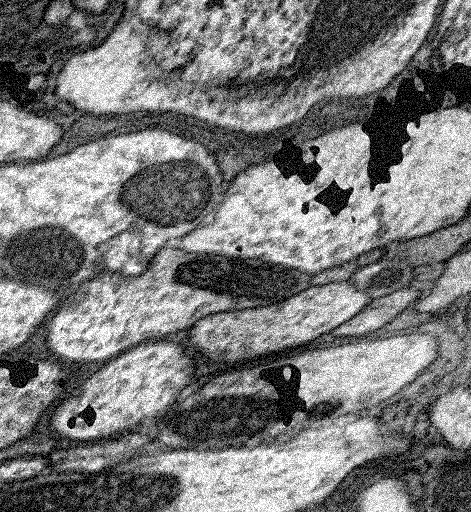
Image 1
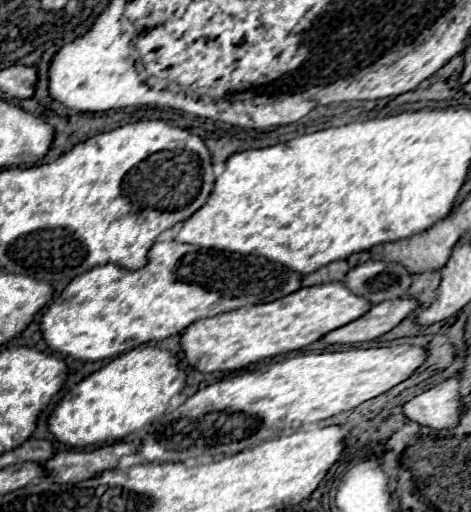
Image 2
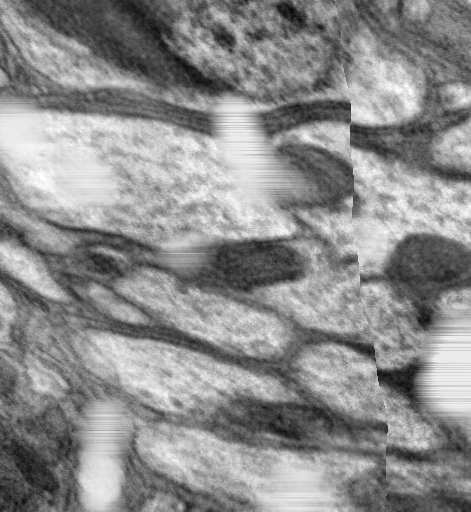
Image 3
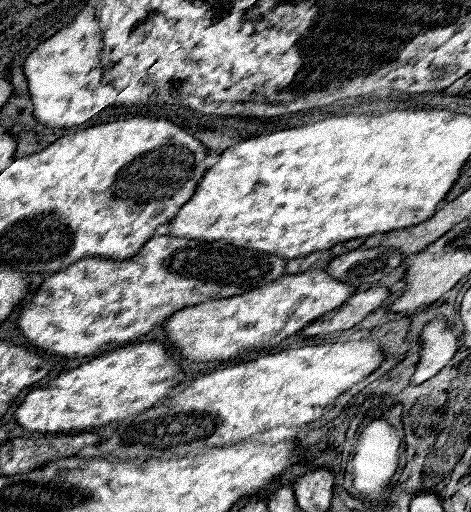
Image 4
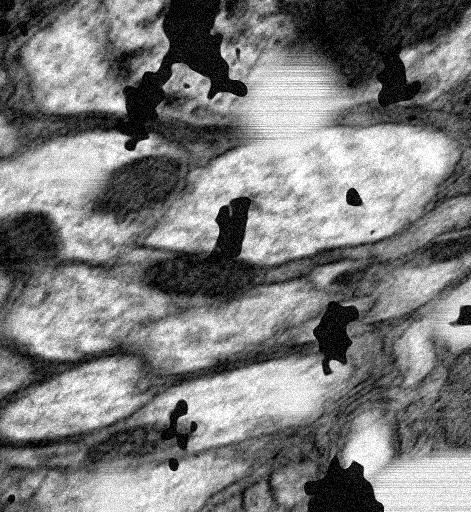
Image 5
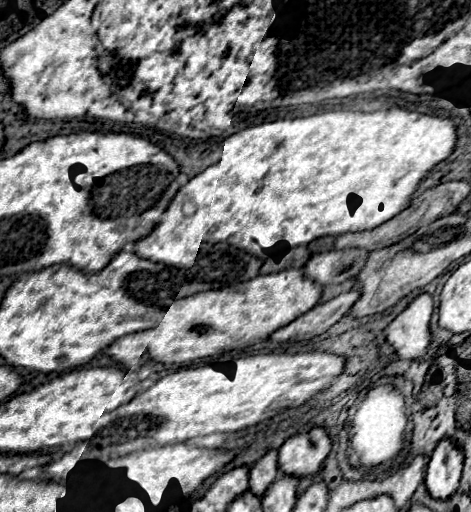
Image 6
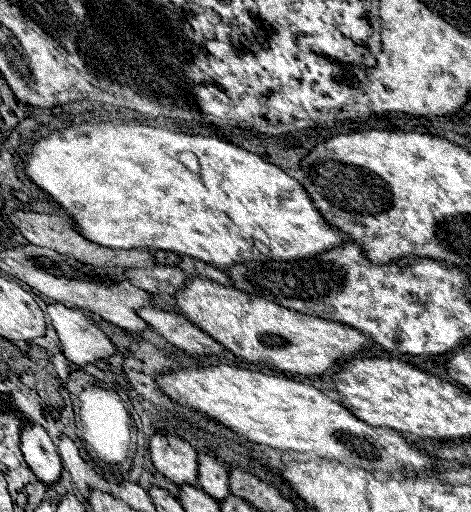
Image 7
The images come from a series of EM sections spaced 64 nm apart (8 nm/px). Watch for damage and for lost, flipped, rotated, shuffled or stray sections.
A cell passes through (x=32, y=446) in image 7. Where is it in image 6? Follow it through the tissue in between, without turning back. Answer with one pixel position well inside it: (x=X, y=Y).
(x=443, y=475)

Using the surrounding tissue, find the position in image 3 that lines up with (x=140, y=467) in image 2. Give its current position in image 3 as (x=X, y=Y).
(x=333, y=450)

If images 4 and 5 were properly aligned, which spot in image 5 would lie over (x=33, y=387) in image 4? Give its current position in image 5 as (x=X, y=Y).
(x=23, y=393)

